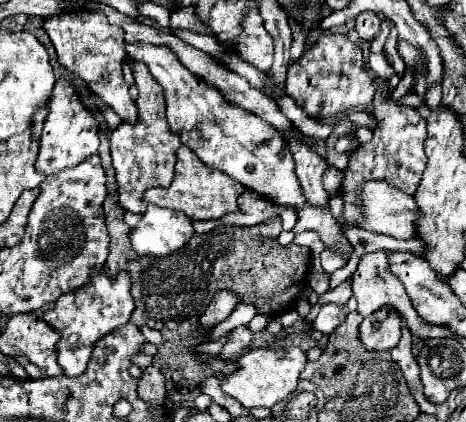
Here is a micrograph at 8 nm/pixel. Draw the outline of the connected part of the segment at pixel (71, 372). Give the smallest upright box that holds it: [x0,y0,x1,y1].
[43,271,135,377]

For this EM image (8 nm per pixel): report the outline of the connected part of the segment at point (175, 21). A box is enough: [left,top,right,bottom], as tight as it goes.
[171,7,209,33]

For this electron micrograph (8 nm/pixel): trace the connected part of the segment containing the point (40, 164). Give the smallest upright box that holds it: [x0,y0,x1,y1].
[35,81,99,175]

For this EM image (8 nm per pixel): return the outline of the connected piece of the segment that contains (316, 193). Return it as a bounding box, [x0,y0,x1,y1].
[285,139,329,205]

